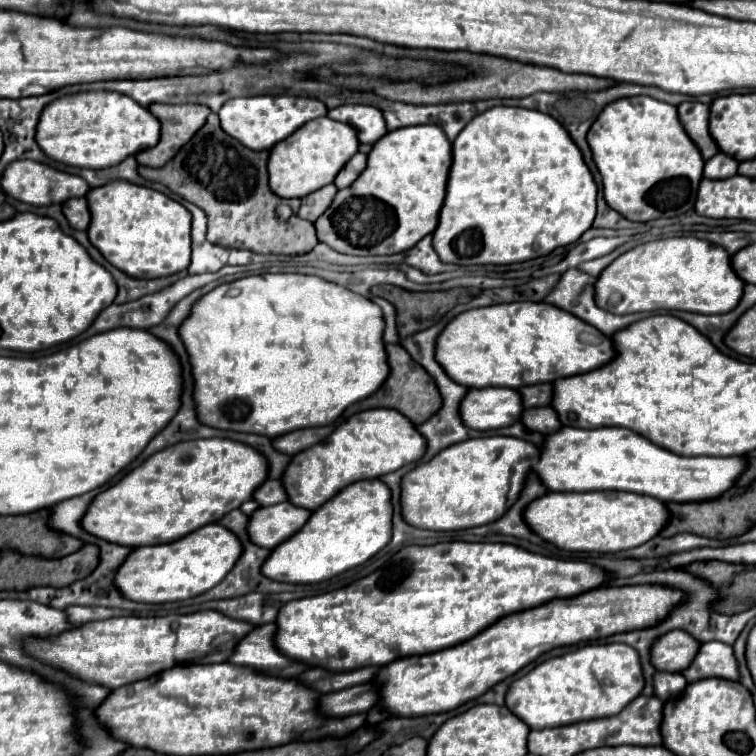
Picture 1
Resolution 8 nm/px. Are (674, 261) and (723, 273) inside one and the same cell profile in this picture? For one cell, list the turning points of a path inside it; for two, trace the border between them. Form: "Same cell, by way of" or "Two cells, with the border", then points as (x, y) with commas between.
Same cell, by way of (696, 276)

